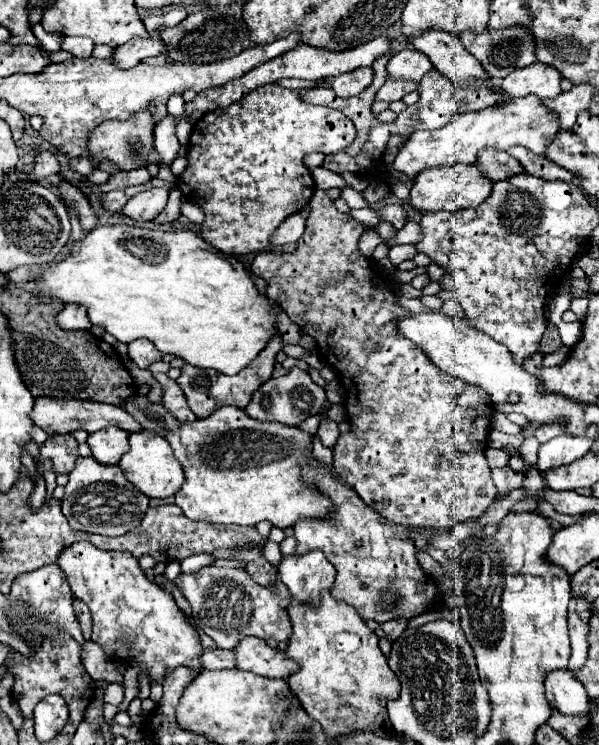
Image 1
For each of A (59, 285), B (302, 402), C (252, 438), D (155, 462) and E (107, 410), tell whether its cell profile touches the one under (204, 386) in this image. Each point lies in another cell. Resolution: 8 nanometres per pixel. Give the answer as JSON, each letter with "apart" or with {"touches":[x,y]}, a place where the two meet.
{"A":{"touches":[236,373]},"B":{"touches":[257,389]},"C":{"touches":[221,407]},"D":"apart","E":"apart"}

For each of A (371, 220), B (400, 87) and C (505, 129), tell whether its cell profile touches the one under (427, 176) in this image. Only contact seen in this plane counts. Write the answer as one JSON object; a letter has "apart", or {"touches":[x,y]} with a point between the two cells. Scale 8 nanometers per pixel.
{"A":"apart","B":"apart","C":{"touches":[442,166]}}

